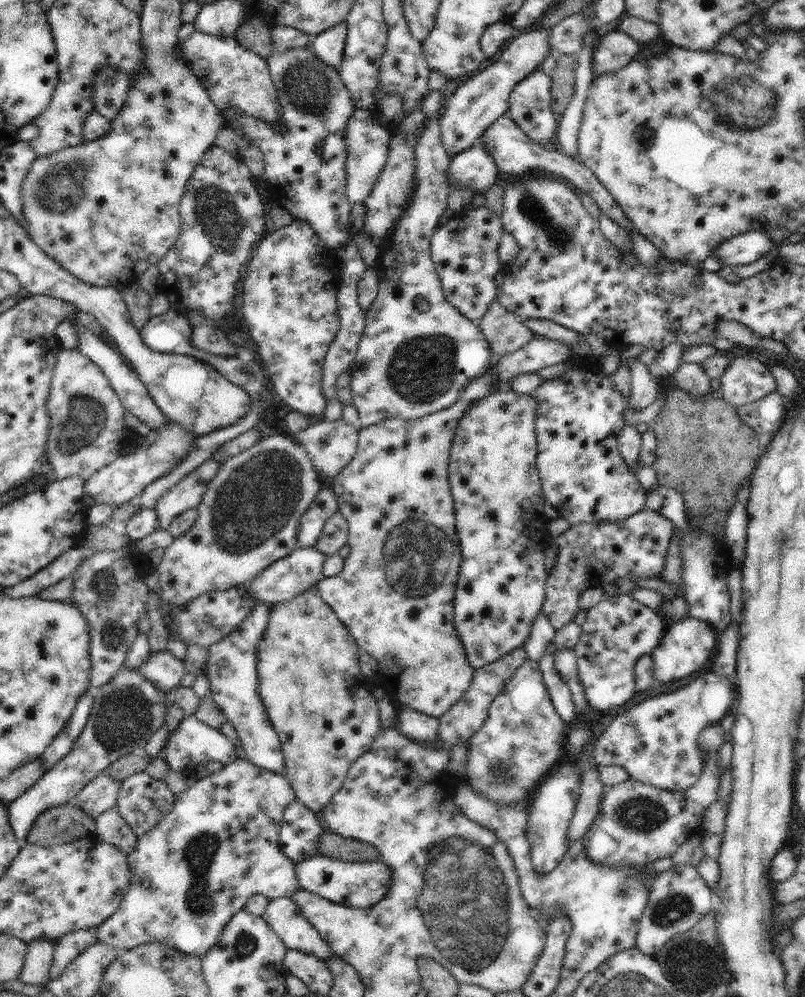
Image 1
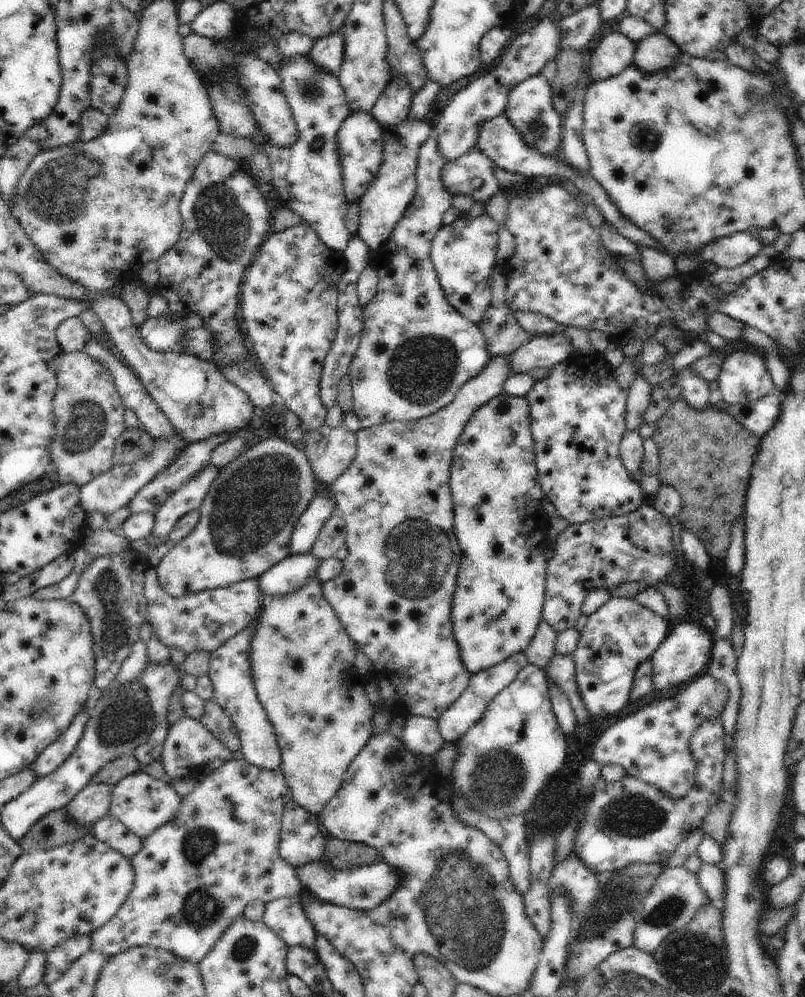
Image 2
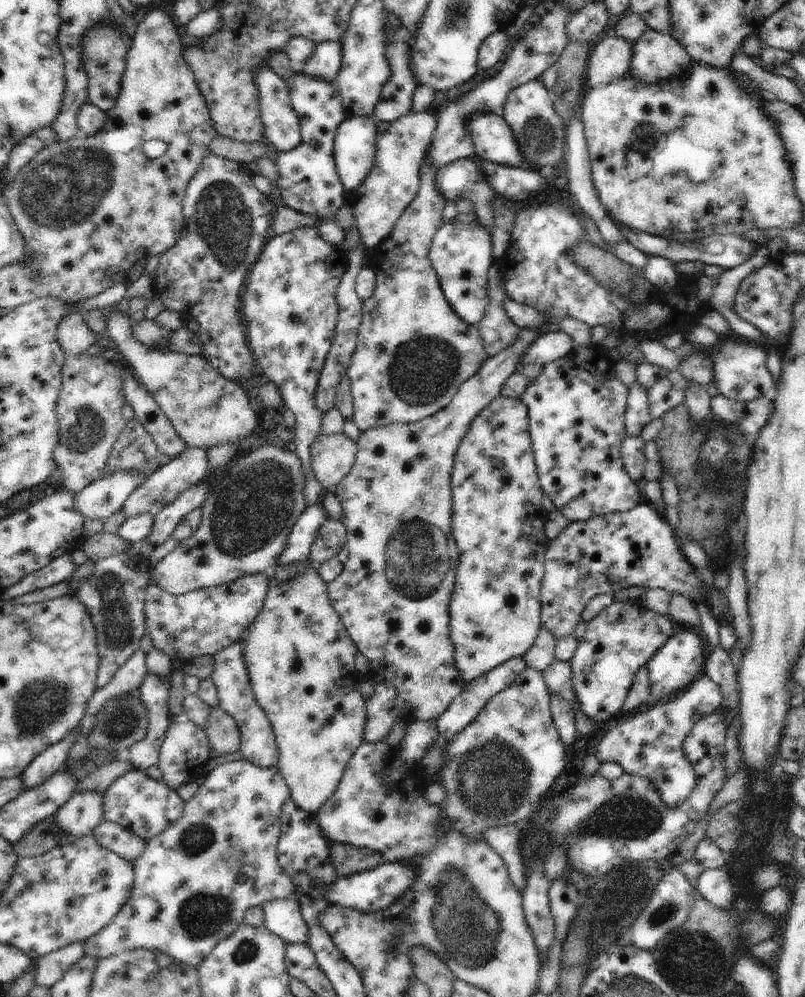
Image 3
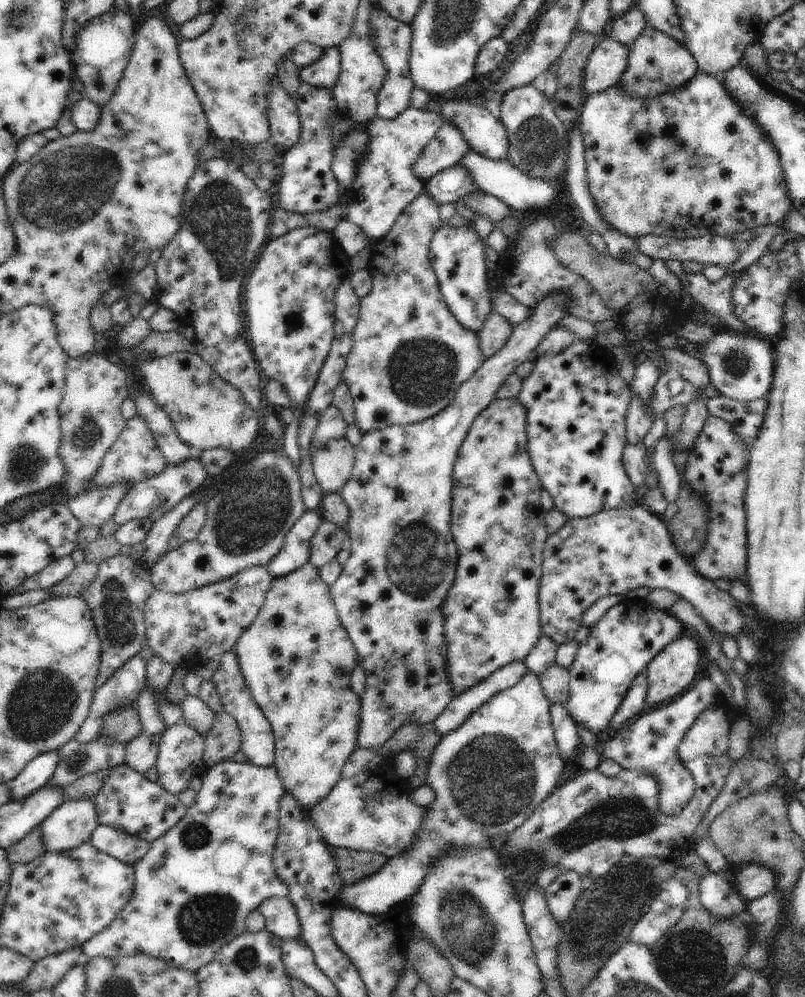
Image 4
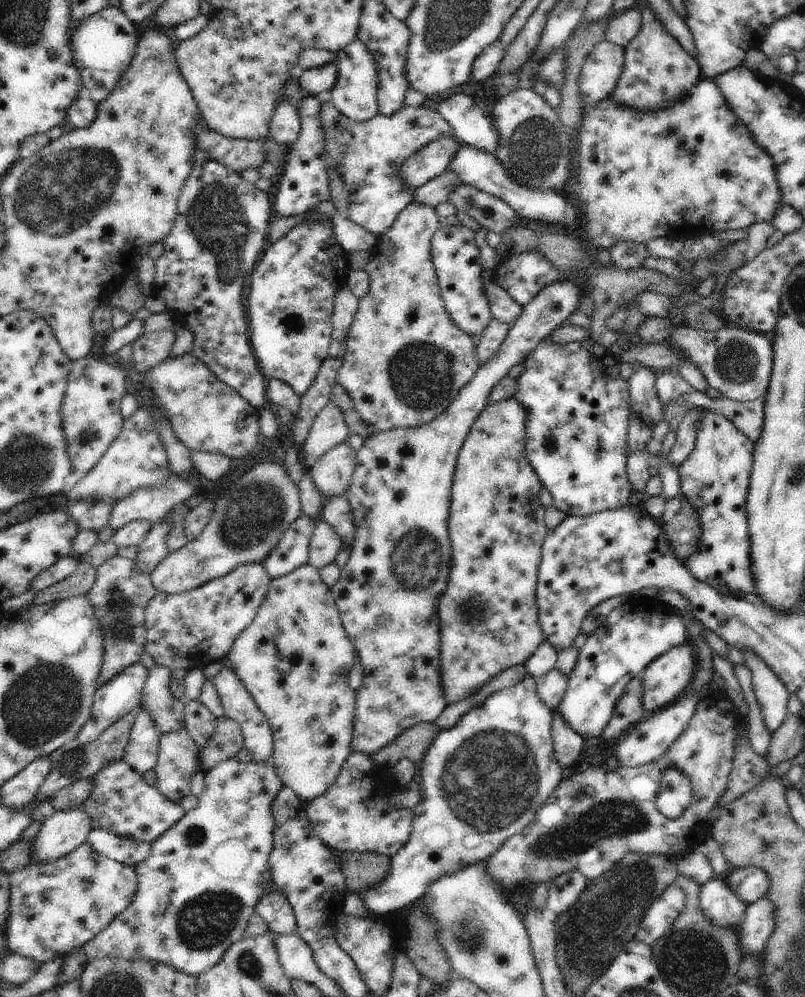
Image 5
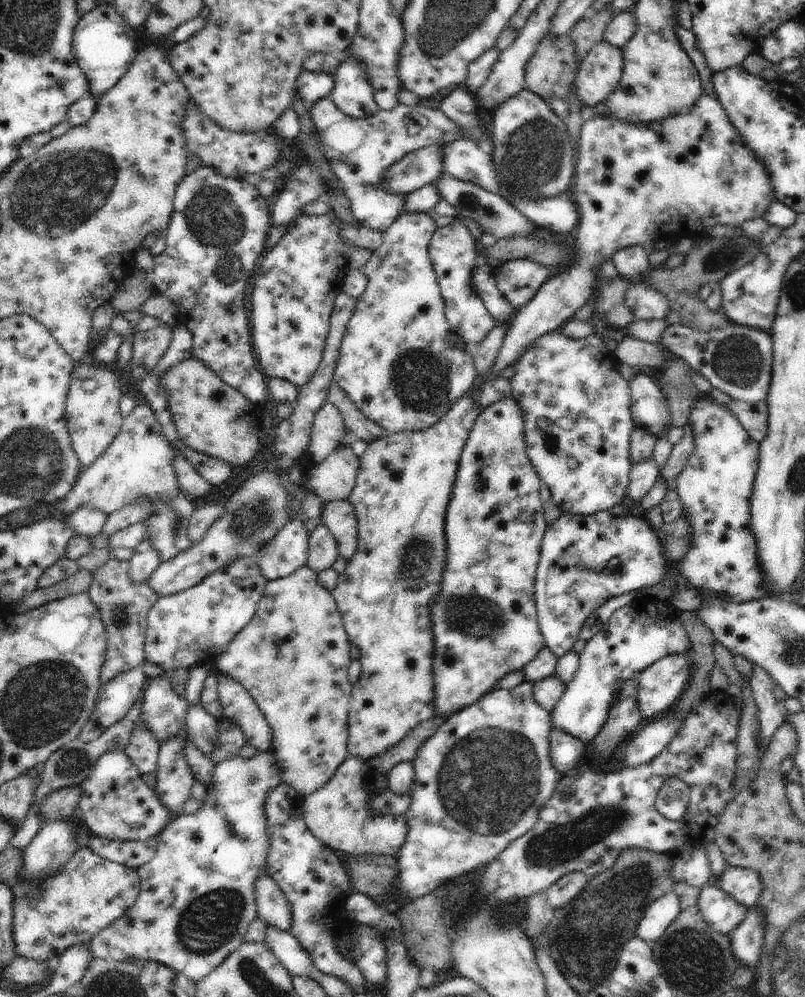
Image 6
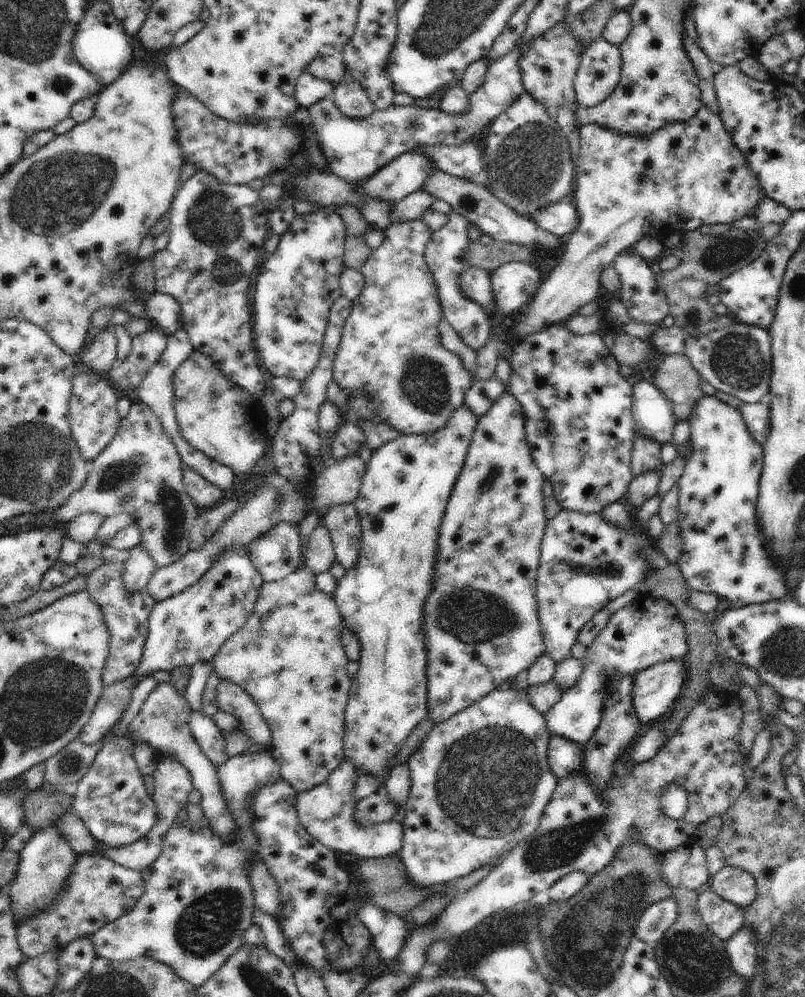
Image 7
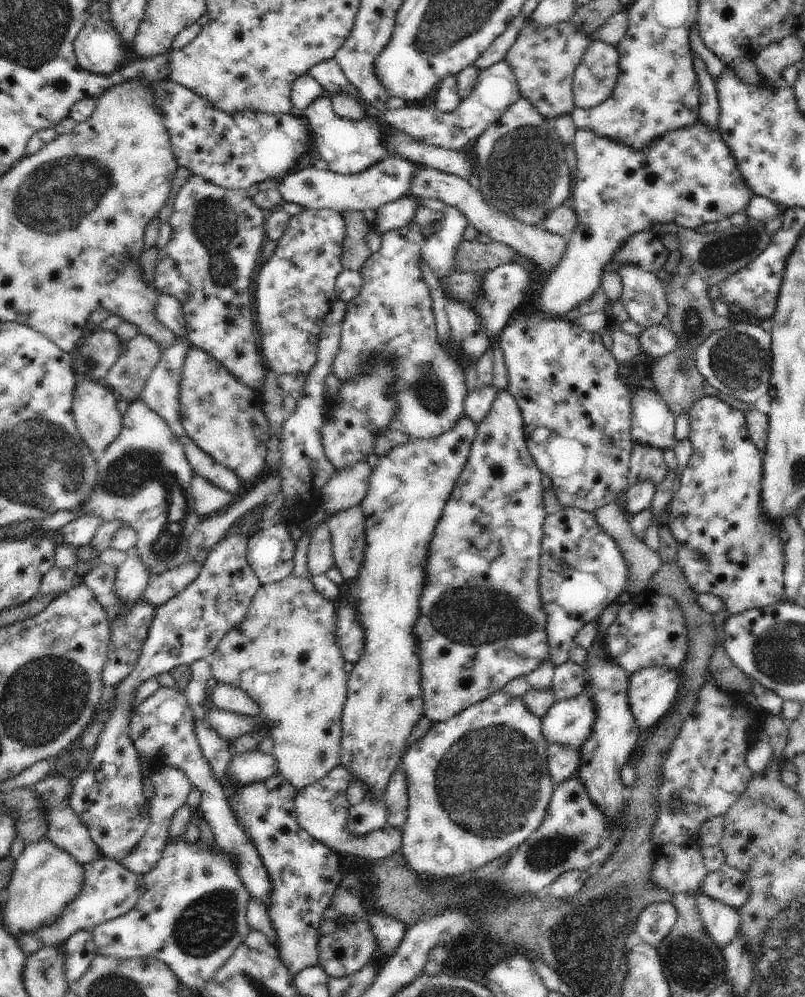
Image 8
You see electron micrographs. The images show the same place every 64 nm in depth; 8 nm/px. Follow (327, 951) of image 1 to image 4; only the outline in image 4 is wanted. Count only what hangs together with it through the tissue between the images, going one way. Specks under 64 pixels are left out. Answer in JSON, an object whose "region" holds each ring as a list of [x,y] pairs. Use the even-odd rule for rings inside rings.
{"region":[[[270,897],[258,906],[265,918],[265,929],[281,939],[300,936],[300,919],[288,897]]]}

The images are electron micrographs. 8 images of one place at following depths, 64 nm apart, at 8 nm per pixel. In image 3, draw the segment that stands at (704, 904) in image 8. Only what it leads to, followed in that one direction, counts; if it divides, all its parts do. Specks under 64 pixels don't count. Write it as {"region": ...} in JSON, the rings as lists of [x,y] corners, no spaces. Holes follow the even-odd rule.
{"region":[[[728,868],[703,870],[697,880],[697,894],[716,906],[718,910],[731,911],[736,900]]]}

